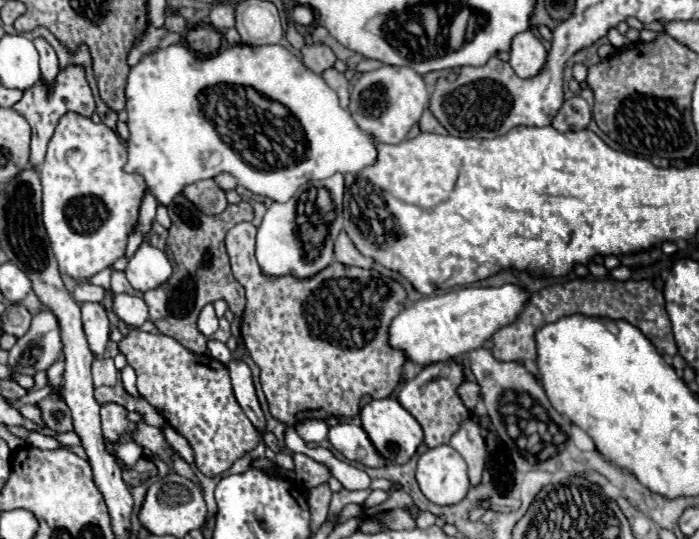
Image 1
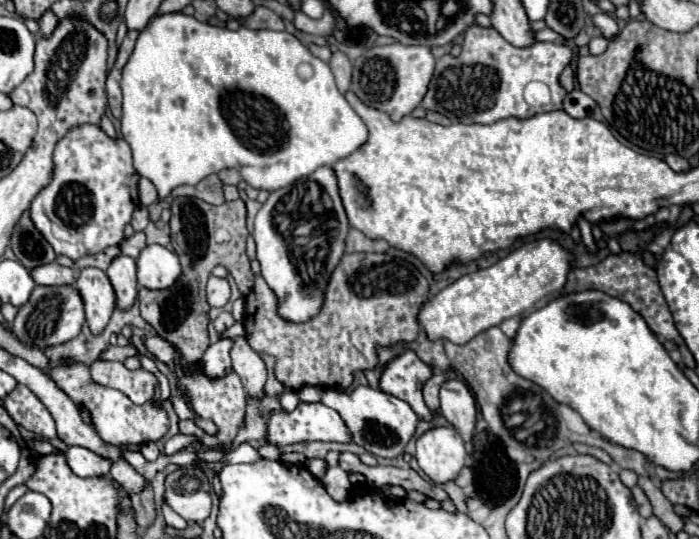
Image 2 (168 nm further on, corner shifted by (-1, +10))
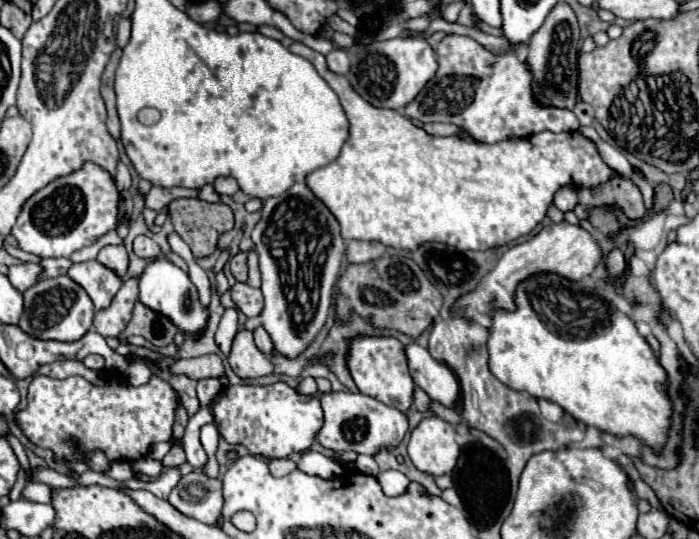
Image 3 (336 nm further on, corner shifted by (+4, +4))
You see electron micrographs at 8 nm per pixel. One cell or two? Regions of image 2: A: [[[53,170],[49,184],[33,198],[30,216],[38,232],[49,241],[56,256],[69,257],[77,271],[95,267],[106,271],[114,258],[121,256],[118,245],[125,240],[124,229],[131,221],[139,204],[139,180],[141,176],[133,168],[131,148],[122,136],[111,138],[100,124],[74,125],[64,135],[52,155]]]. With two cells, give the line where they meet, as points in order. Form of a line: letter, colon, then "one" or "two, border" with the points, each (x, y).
A: two, border (117, 246), (108, 246), (99, 252), (82, 256), (74, 261)

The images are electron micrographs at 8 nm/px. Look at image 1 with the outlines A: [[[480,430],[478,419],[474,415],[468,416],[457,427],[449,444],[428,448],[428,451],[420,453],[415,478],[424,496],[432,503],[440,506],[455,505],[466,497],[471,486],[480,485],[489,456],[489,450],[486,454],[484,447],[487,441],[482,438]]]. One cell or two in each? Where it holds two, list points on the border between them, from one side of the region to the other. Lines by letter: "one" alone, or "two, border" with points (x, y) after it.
A: two, border (448, 444), (462, 457), (466, 464), (468, 479), (471, 485)

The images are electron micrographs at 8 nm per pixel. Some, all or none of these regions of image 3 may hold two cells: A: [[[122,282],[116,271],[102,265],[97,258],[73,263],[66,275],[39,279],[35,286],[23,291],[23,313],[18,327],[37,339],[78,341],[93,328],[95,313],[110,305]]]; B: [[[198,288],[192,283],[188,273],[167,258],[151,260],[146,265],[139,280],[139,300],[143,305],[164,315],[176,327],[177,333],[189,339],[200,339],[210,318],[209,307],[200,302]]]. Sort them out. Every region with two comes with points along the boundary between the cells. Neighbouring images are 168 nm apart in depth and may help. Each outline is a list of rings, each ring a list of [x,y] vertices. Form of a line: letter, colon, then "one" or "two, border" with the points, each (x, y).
A: two, border (66, 274), (83, 288), (96, 311)
B: one

